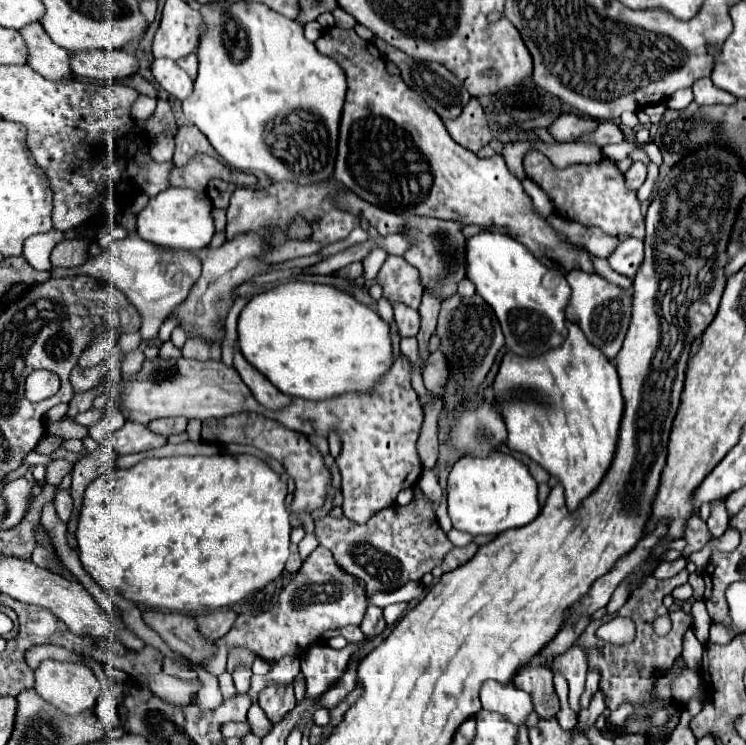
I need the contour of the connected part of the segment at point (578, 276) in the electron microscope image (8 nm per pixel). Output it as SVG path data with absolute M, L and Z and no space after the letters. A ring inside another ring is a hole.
M571 271L567 273L567 281L573 289L571 295L571 303L567 307L567 319L571 323L577 323L581 327L581 331L585 333L587 341L601 349L603 355L613 361L615 355L621 349L621 343L625 339L625 333L629 329L629 321L631 321L631 293L623 291L621 287L609 283L607 279L603 279L601 275L589 275L583 271Z

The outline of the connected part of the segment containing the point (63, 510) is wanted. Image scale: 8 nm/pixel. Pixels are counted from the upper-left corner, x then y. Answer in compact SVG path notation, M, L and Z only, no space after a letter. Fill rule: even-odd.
M61 489L57 491L57 495L55 495L55 511L57 511L57 517L63 523L69 521L71 513L73 513L73 499L71 499L69 491L61 491Z

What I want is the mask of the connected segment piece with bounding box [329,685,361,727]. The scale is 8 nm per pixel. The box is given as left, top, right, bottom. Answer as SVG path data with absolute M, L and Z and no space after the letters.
M357 685L355 687L355 691L351 693L351 695L347 695L347 699L343 699L343 703L339 703L337 707L333 707L333 709L329 709L329 721L331 721L331 725L333 727L337 727L339 725L339 721L343 721L343 715L345 715L345 711L355 703L355 699L361 695L361 687Z

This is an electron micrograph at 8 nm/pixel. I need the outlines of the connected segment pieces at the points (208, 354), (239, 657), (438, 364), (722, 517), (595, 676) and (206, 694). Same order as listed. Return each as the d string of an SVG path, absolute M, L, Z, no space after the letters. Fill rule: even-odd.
M193 337L193 339L187 339L183 347L183 357L197 359L197 361L211 361L215 357L215 361L221 361L221 347Z
M231 647L229 649L229 659L227 659L227 671L233 673L233 669L235 669L237 663L251 665L253 659L255 659L255 655L249 649L245 649L245 647Z
M435 351L429 355L425 371L423 371L423 383L427 387L427 391L431 391L433 395L441 395L443 387L447 385L447 377L449 377L449 363L445 359L445 355L441 351Z
M723 499L713 503L713 511L711 511L711 517L707 519L707 527L713 537L721 537L725 533L725 529L729 527L729 515L727 515Z
M591 669L591 671L587 671L585 691L583 691L583 695L581 695L581 707L583 707L583 709L589 707L593 695L597 693L597 689L599 689L599 673L595 673L595 669Z
M185 661L187 667L195 669L197 675L199 675L199 681L201 681L201 689L197 691L197 705L203 707L203 709L215 709L221 705L223 697L221 697L221 691L219 691L219 685L217 685L217 677L211 675L209 671L205 671L201 665L195 665L191 661Z

